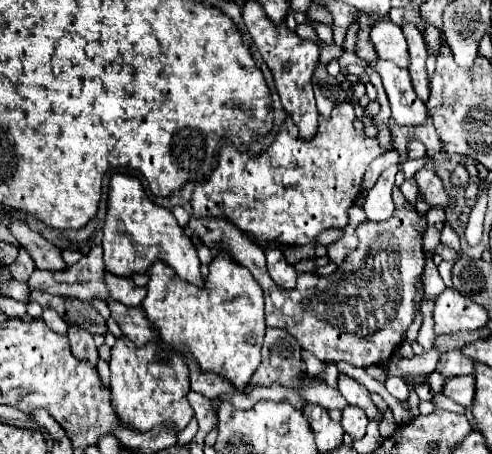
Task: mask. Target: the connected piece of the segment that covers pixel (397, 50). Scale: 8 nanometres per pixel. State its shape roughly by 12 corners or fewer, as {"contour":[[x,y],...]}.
{"contour":[[389,19],[371,29],[371,43],[381,59],[409,69],[407,41]]}

